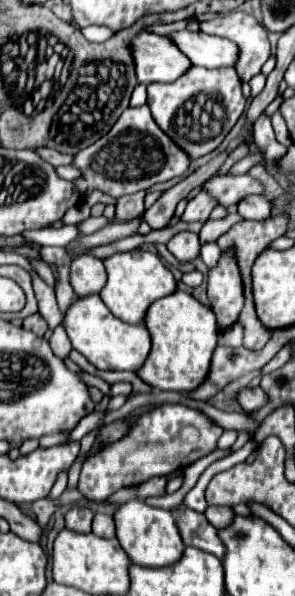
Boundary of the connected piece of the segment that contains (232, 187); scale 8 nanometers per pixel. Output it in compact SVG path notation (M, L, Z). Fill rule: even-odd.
M226 173L226 175L214 177L214 179L210 179L206 183L204 189L214 193L214 197L224 207L238 205L248 195L262 195L264 193L264 185L258 179L250 177L248 173L246 175L230 175L230 173Z

